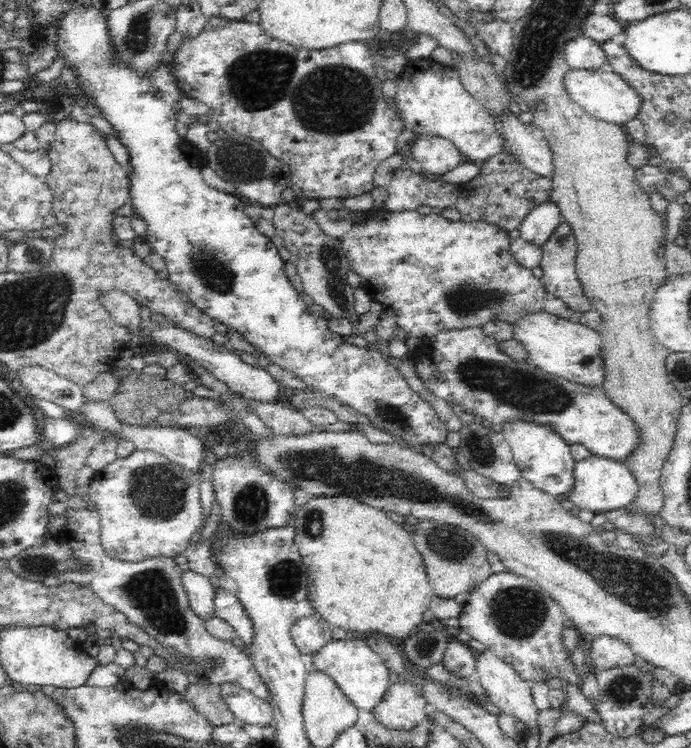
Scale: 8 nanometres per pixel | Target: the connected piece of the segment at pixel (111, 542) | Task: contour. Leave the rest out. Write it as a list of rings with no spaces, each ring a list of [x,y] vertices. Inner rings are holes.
[[[136,449],[127,457],[118,457],[97,471],[88,486],[87,495],[99,512],[101,543],[106,554],[124,562],[141,562],[158,556],[174,559],[182,555],[203,521],[200,482],[199,473],[186,470],[151,450]]]

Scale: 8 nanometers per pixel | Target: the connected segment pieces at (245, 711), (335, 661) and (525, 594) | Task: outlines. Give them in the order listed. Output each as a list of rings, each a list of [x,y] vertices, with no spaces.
[[[228,682],[222,683],[218,690],[239,723],[261,727],[274,723],[272,705],[256,698],[250,690],[242,688],[238,683]]]
[[[352,637],[333,638],[324,644],[319,651],[310,656],[310,664],[325,670],[332,680],[340,687],[340,690],[348,697],[348,700],[366,711],[372,711],[382,700],[384,693],[391,683],[388,681],[390,669],[387,664],[368,646],[364,638]]]
[[[504,570],[500,573],[492,573],[462,600],[463,609],[458,617],[459,628],[468,632],[472,639],[482,642],[486,650],[511,664],[524,680],[531,681],[532,684],[547,682],[553,677],[561,677],[572,684],[580,681],[579,673],[573,662],[568,659],[568,651],[562,644],[562,629],[564,621],[568,618],[563,608],[541,586]]]

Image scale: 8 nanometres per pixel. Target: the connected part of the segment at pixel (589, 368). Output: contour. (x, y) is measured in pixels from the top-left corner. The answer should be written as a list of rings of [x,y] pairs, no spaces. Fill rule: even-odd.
[[[546,311],[521,315],[511,326],[513,339],[518,340],[527,352],[526,362],[534,364],[541,371],[576,384],[592,386],[601,385],[606,378],[602,336],[596,329]]]

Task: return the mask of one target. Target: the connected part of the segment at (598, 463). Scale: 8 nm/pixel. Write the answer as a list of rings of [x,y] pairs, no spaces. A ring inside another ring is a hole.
[[[590,454],[588,458],[577,461],[574,467],[574,476],[573,493],[562,495],[559,499],[568,499],[580,509],[589,510],[596,515],[604,510],[614,510],[614,508],[632,504],[639,491],[638,481],[625,461],[612,460],[607,456]]]

